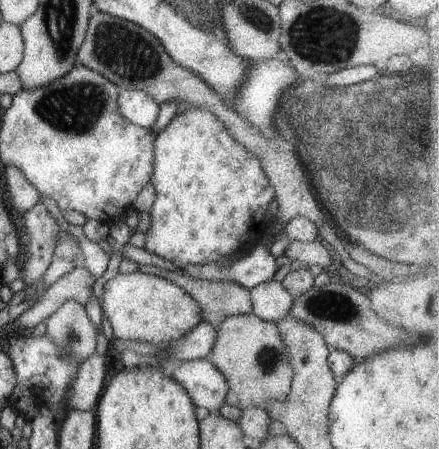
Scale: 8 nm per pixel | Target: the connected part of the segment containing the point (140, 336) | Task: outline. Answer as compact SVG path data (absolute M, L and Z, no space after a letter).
M139 271L131 274L117 272L102 285L101 299L100 308L110 323L113 339L149 342L156 346L164 345L170 340L178 340L202 321L200 307L186 294L185 290L164 278Z

